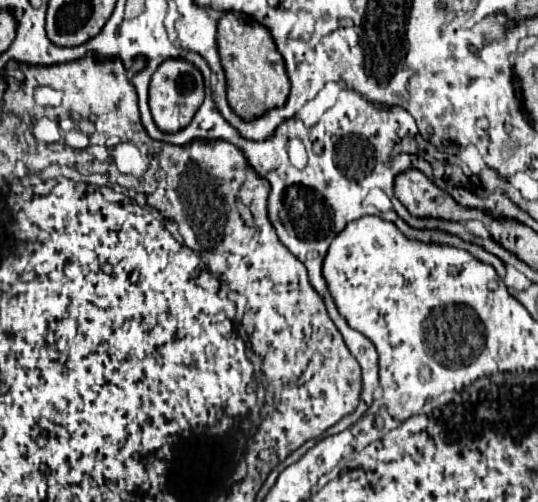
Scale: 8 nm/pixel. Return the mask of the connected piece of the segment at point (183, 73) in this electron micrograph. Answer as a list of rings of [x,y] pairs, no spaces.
[[[175,58],[165,60],[151,78],[149,108],[151,108],[151,114],[153,114],[153,120],[155,120],[157,128],[161,132],[175,134],[175,132],[187,128],[191,124],[195,112],[199,110],[203,98],[205,98],[203,76],[193,64],[189,64],[185,60],[175,60]]]

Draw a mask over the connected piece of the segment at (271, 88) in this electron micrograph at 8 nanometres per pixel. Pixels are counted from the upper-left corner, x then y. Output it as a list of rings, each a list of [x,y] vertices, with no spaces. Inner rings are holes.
[[[223,14],[217,24],[217,46],[227,76],[227,100],[239,118],[259,118],[265,110],[287,102],[289,78],[267,28],[243,14]]]

